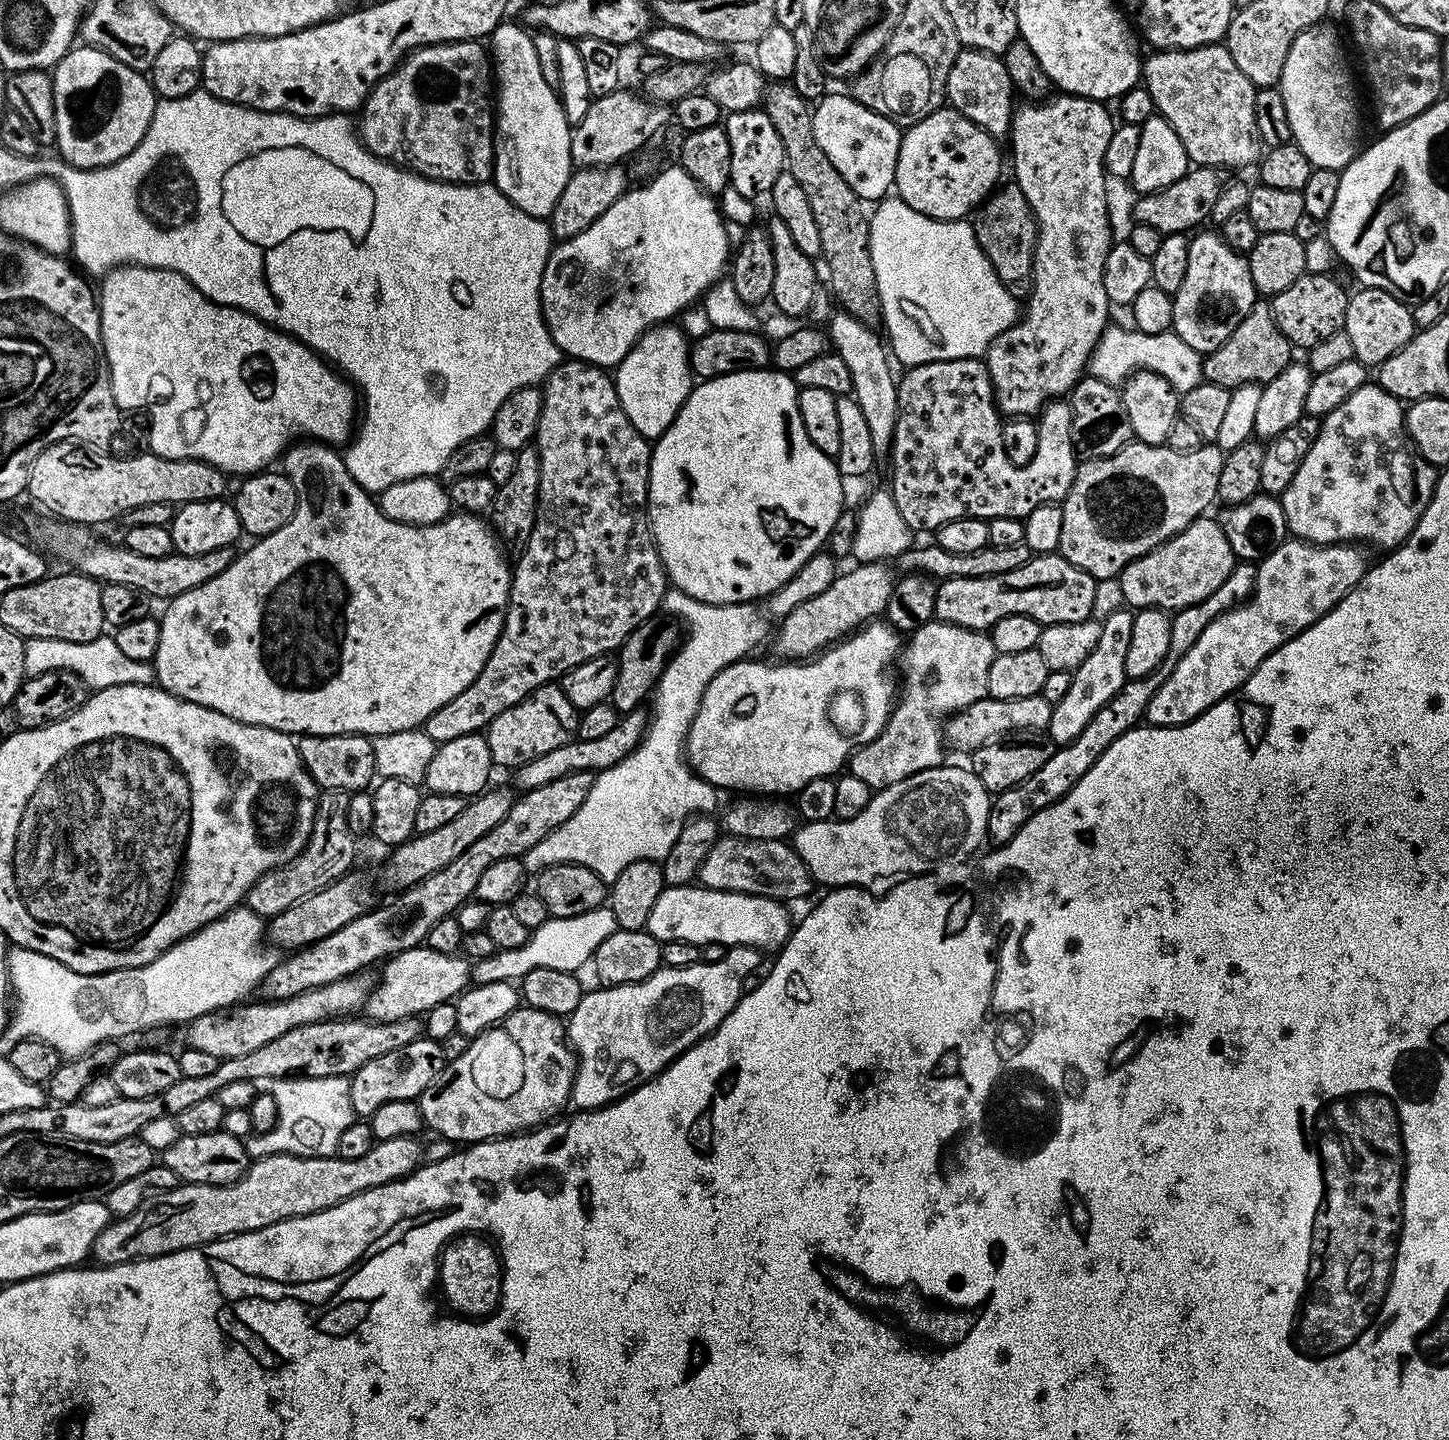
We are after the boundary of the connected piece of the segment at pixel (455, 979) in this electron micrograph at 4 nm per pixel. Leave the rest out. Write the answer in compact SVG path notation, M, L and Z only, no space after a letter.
M427 946L411 948L391 957L383 965L384 973L369 992L362 1009L369 1020L394 1022L411 1016L423 1017L434 1006L456 997L469 987L472 978L472 964L463 955L439 952Z

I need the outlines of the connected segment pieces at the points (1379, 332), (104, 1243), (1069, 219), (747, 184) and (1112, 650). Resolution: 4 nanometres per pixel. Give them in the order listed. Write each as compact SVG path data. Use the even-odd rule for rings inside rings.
M1363 286L1357 289L1356 293L1353 291L1349 295L1342 331L1346 338L1350 338L1350 346L1354 346L1356 361L1372 370L1386 362L1386 358L1398 354L1398 350L1402 350L1402 346L1412 340L1418 329L1412 317L1412 309L1405 301L1386 290Z
M416 1136L376 1140L362 1158L345 1160L337 1155L292 1156L289 1152L279 1152L253 1159L244 1177L232 1184L181 1183L174 1190L149 1196L134 1214L109 1222L102 1234L94 1238L91 1259L100 1266L149 1260L338 1206L338 1202L374 1186L403 1180L421 1167L424 1148L418 1141Z
M1056 94L1043 102L1024 102L1012 113L1012 126L1010 129L1010 141L1012 140L1012 168L1016 171L1014 182L1026 194L1026 202L1030 202L1032 213L1036 219L1036 253L1032 263L1032 293L1026 297L1025 306L1022 308L1022 315L1002 334L993 338L992 345L986 353L986 363L988 374L992 383L992 395L996 397L997 409L1005 417L1027 417L1032 418L1043 409L1044 405L1053 398L1064 398L1071 393L1072 387L1080 381L1080 377L1085 375L1088 367L1088 359L1096 348L1096 343L1100 340L1100 335L1105 328L1109 327L1108 304L1110 305L1110 288L1104 285L1106 273L1104 263L1110 258L1113 251L1112 244L1112 224L1108 221L1108 184L1104 170L1104 159L1106 158L1106 146L1110 142L1110 134L1114 134L1117 125L1112 121L1112 116L1108 113L1107 103L1092 100L1090 97L1082 97L1067 94Z
M763 107L729 112L723 117L722 127L730 138L730 188L734 193L752 200L755 196L767 197L778 174L786 170L784 148L770 116Z
M1124 606L1114 609L1102 621L1102 638L1098 638L1098 646L1090 650L1090 658L1086 658L1086 662L1072 673L1070 690L1066 690L1062 702L1052 706L1046 735L1053 744L1059 746L1074 742L1074 738L1078 738L1078 734L1082 734L1083 728L1090 723L1090 718L1094 718L1094 714L1098 714L1098 710L1102 710L1102 706L1106 706L1106 702L1122 690L1126 679L1124 663L1126 649L1130 647L1130 626L1134 626L1134 615Z

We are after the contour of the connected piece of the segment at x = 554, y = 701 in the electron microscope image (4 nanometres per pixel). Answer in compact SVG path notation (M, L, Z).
M559 683L543 684L534 690L518 706L510 706L510 710L502 710L498 718L488 723L486 739L490 746L493 765L509 770L520 768L526 762L537 760L549 750L557 746L566 746L566 742L577 739L576 727L580 717L578 709L562 694Z

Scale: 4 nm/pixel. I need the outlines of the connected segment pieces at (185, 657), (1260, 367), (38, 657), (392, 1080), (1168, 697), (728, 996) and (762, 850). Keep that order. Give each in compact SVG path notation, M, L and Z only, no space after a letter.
M304 438L293 443L283 453L283 460L282 471L284 475L290 478L290 482L294 482L294 490L300 499L300 505L294 510L294 518L290 518L290 522L286 522L286 526L282 526L282 530L274 530L274 534L259 537L253 543L256 544L253 548L248 548L245 552L241 551L236 559L232 561L232 564L226 566L226 570L222 570L222 574L218 574L218 578L210 578L210 582L202 582L202 586L194 586L194 590L186 590L172 600L167 601L165 608L168 609L165 610L164 616L159 617L160 637L158 638L158 650L154 661L155 683L163 688L165 692L169 692L171 696L176 696L186 702L194 702L198 706L206 706L210 710L218 710L218 714L226 714L226 718L234 718L243 724L257 724L263 728L273 728L279 732L289 734L333 736L334 734L350 732L357 736L373 738L380 735L394 734L396 731L419 729L426 722L426 718L430 718L430 714L434 714L434 710L446 706L446 702L450 702L450 698L462 694L462 690L466 690L466 686L470 686L470 682L474 682L474 678L478 678L482 666L486 666L486 658L490 658L490 650L494 650L494 646L500 637L500 631L504 625L504 612L508 608L508 595L512 589L512 574L510 564L507 564L509 561L502 551L502 545L495 531L490 527L487 519L462 511L450 514L445 520L439 520L437 524L431 524L430 526L418 526L416 528L412 524L394 522L380 509L379 503L369 493L365 492L362 486L358 486L358 482L354 482L354 478L346 470L343 455L335 447L315 438Z
M1257 302L1234 326L1234 334L1218 346L1218 350L1207 353L1203 357L1204 375L1203 379L1210 384L1226 386L1227 388L1237 388L1243 384L1259 384L1261 386L1268 384L1272 379L1277 378L1282 370L1286 370L1288 364L1293 362L1294 346L1278 330L1278 322L1274 322L1271 303Z
M111 635L99 636L90 642L62 642L61 640L28 640L24 645L24 671L28 676L53 672L61 668L84 679L89 689L99 690L123 684L147 684L150 680L148 664L134 662L118 650L118 642Z
M421 1038L410 1042L410 1046L402 1046L402 1050L390 1050L390 1054L370 1058L366 1066L359 1068L350 1077L350 1102L353 1113L360 1118L371 1118L374 1110L378 1110L378 1106L386 1106L386 1102L419 1098L422 1090L430 1086L432 1079L445 1066L440 1043L439 1040Z
M1289 538L1284 540L1279 546L1270 553L1265 560L1259 561L1256 572L1256 593L1249 598L1245 604L1240 604L1237 608L1232 608L1229 612L1224 612L1221 616L1216 616L1200 633L1196 636L1196 641L1185 650L1180 656L1180 661L1167 669L1168 677L1161 684L1155 685L1154 691L1147 697L1142 713L1143 719L1154 728L1173 728L1174 726L1182 726L1186 722L1190 722L1194 718L1198 718L1198 714L1202 714L1206 710L1210 710L1210 706L1214 706L1214 702L1222 702L1222 698L1235 694L1241 686L1248 681L1250 674L1254 674L1254 670L1258 670L1258 666L1270 654L1274 654L1274 650L1278 650L1286 642L1290 642L1298 634L1302 634L1302 630L1306 630L1314 622L1318 622L1318 618L1322 618L1334 606L1338 606L1338 602L1342 602L1342 598L1346 598L1346 594L1354 587L1365 572L1370 567L1370 560L1364 557L1363 547L1357 546L1352 542L1342 544L1312 544L1309 540L1298 540Z
M732 946L729 947L728 953L725 954L725 957L722 958L720 962L701 962L699 964L691 964L685 968L661 966L654 975L650 978L646 978L642 982L623 984L617 988L600 986L597 987L597 992L592 992L592 990L585 991L583 998L578 1002L578 1006L566 1020L566 1039L578 1057L576 1081L572 1087L571 1103L573 1105L577 1104L575 1107L580 1110L604 1108L607 1104L615 1104L620 1097L635 1088L637 1084L645 1084L647 1080L653 1080L671 1060L677 1060L687 1048L694 1046L701 1038L711 1034L712 1031L724 1021L726 1014L730 1014L730 1010L734 1010L734 1006L740 1001L742 995L742 989L740 987L742 978L760 968L760 956L762 956L761 949Z
M731 834L717 839L716 845L703 860L698 880L703 887L715 892L741 892L781 902L800 900L814 889L806 862L802 862L791 843L784 840L750 840Z

